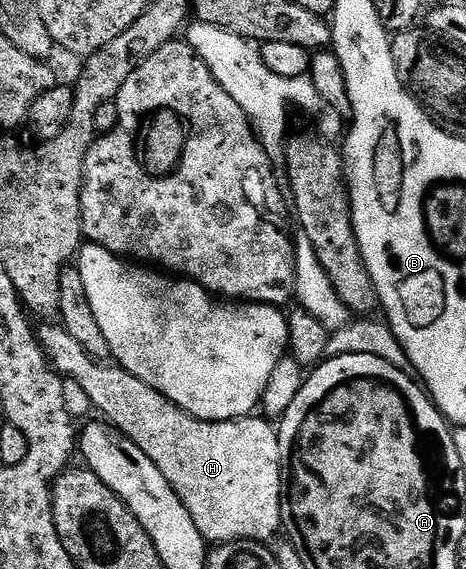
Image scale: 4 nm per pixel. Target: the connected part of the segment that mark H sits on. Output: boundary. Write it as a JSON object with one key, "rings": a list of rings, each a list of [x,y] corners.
{"rings":[[[63,325],[39,328],[38,338],[44,354],[48,357],[53,371],[64,379],[78,381],[78,385],[90,397],[93,408],[101,411],[103,418],[111,426],[123,433],[127,439],[134,441],[154,465],[170,481],[174,493],[186,505],[190,517],[194,517],[194,525],[198,525],[198,533],[209,544],[234,543],[249,539],[252,543],[267,544],[277,538],[281,530],[280,514],[282,505],[280,496],[280,437],[277,428],[267,418],[245,417],[243,419],[227,419],[221,423],[212,423],[209,419],[195,419],[178,405],[171,403],[162,393],[158,393],[146,381],[134,377],[119,365],[104,368],[103,362],[97,361],[66,333]]]}

